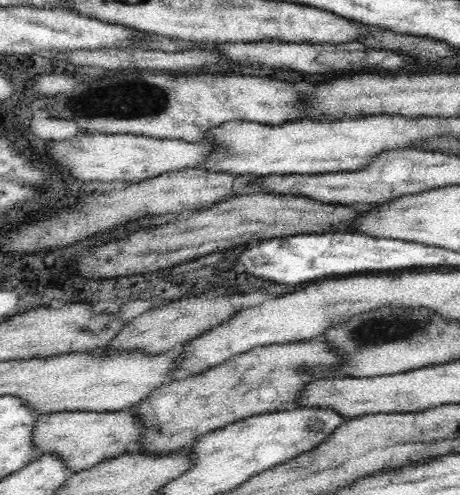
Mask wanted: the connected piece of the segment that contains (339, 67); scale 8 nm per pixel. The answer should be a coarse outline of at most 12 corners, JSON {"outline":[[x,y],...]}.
{"outline":[[361,41],[219,43],[226,59],[304,74],[396,72],[413,60]]}

